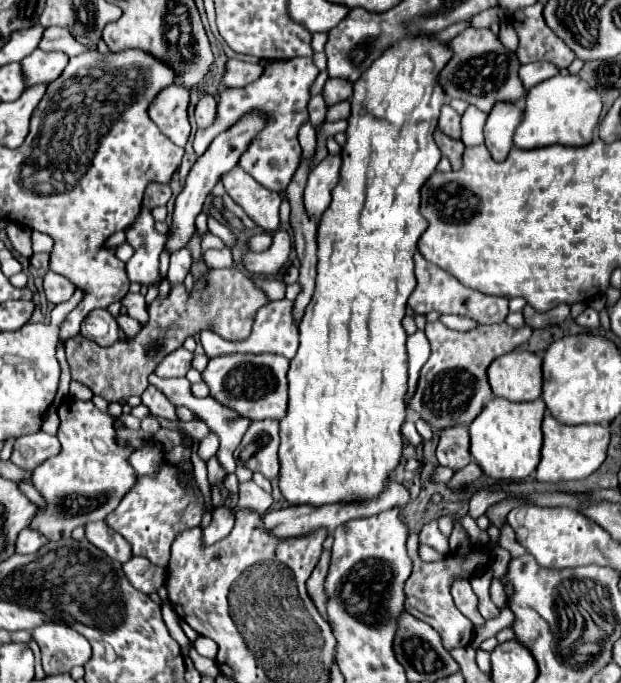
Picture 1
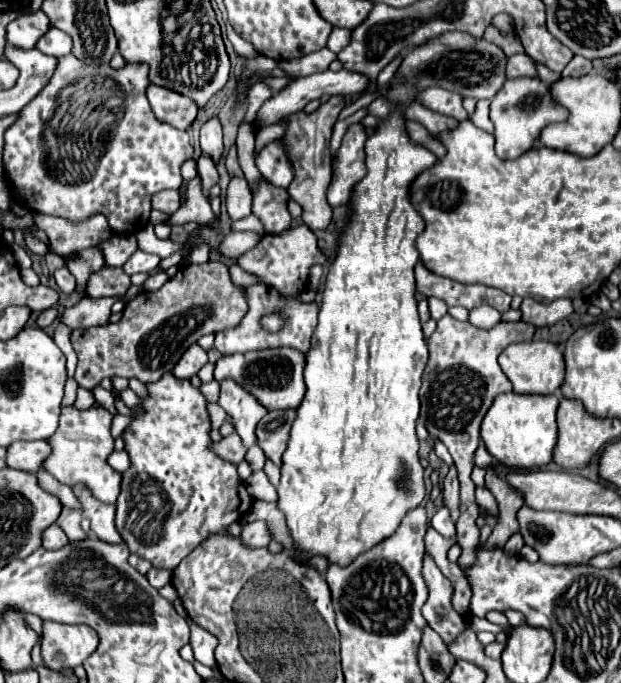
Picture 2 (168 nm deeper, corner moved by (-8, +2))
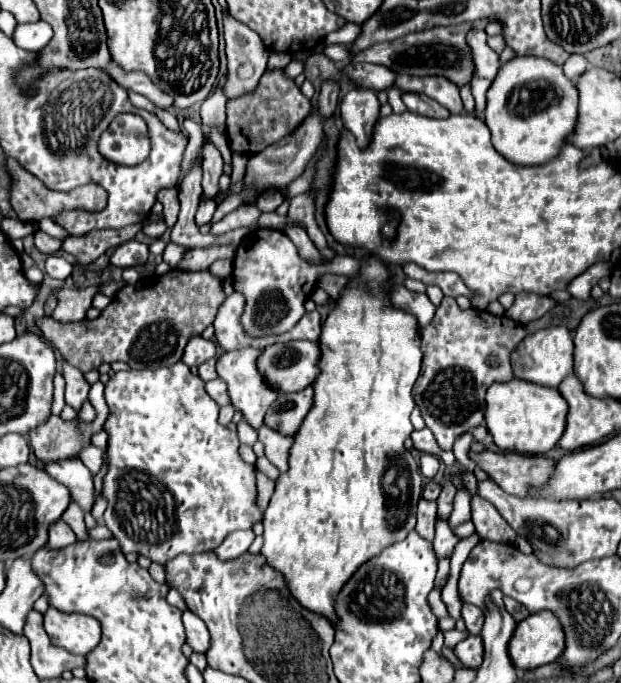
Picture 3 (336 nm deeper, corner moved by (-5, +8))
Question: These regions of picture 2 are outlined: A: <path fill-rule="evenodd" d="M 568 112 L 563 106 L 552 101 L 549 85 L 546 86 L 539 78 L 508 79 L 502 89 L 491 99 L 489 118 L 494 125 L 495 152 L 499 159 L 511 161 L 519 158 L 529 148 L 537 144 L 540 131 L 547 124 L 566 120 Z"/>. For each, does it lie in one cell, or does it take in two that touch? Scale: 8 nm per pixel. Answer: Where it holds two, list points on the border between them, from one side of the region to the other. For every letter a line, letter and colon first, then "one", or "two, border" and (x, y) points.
A: one

